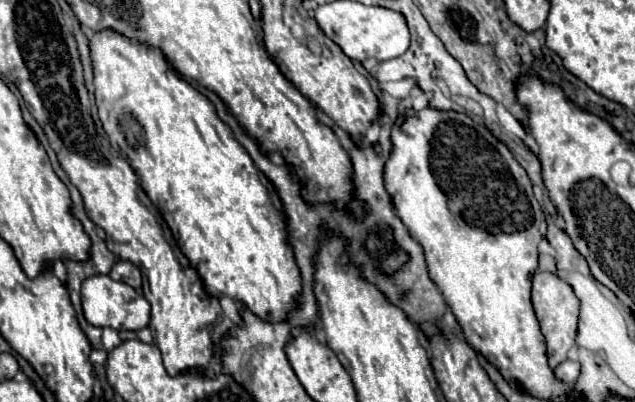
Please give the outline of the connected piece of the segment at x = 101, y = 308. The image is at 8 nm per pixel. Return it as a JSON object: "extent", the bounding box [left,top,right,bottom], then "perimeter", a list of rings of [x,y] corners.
{"extent":[81,276,151,332],"perimeter":[[[91,276],[91,280],[83,282],[81,290],[81,300],[83,300],[83,312],[89,324],[99,326],[99,328],[113,328],[117,332],[121,330],[141,330],[149,326],[151,320],[151,306],[149,302],[137,294],[131,286],[111,280],[109,276]]]}

